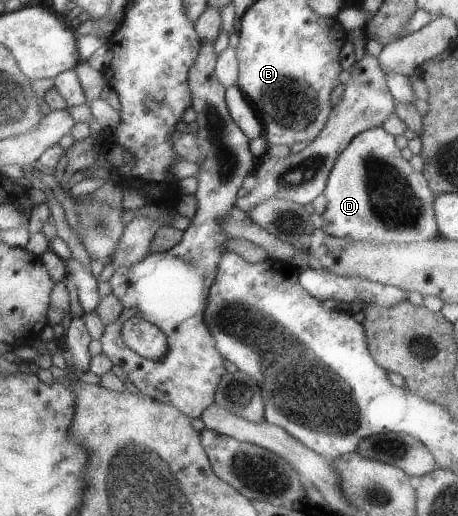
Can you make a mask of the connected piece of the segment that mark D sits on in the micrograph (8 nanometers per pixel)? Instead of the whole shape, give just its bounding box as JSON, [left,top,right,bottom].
[320,125,438,244]

